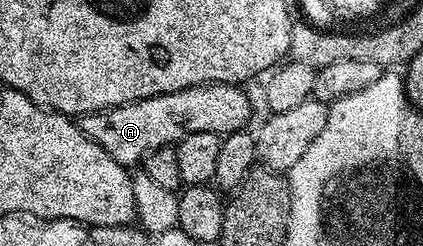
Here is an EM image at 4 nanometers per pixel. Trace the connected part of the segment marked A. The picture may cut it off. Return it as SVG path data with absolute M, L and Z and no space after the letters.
M195 85L85 113L78 124L87 137L98 143L106 155L110 155L110 159L125 167L136 167L147 153L163 145L175 146L187 133L210 131L227 135L241 132L252 117L252 101L242 90L240 85Z

